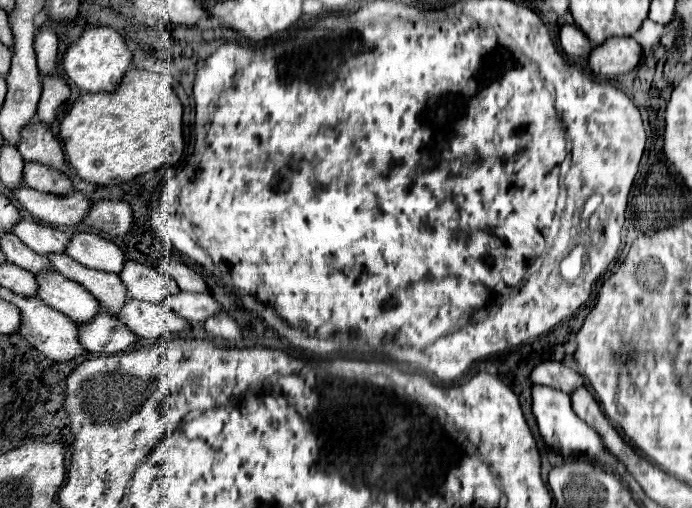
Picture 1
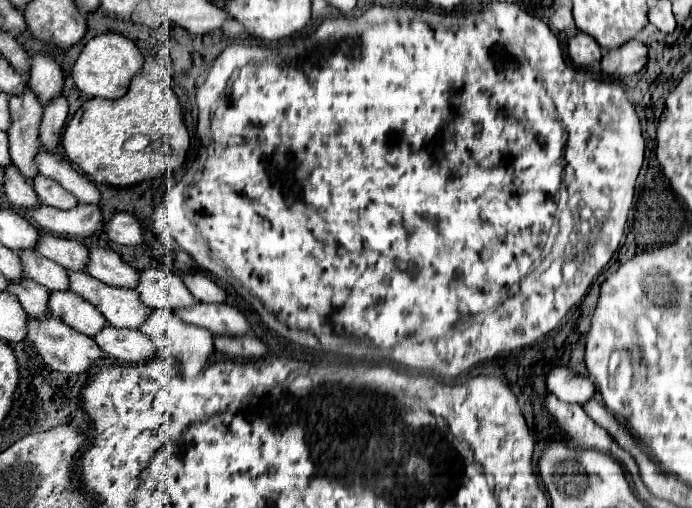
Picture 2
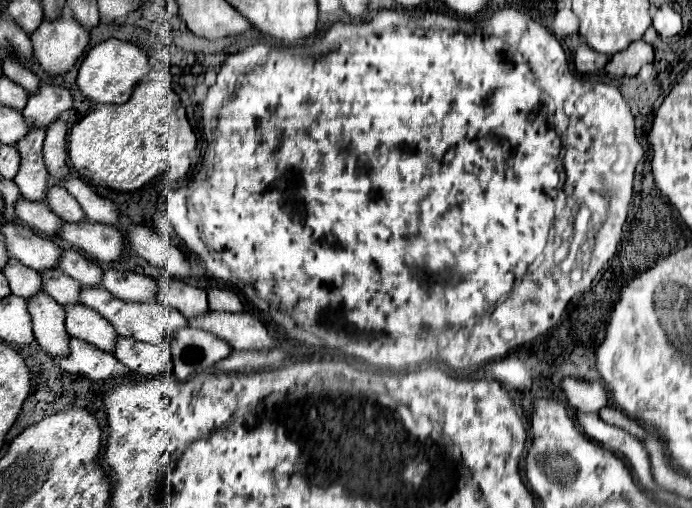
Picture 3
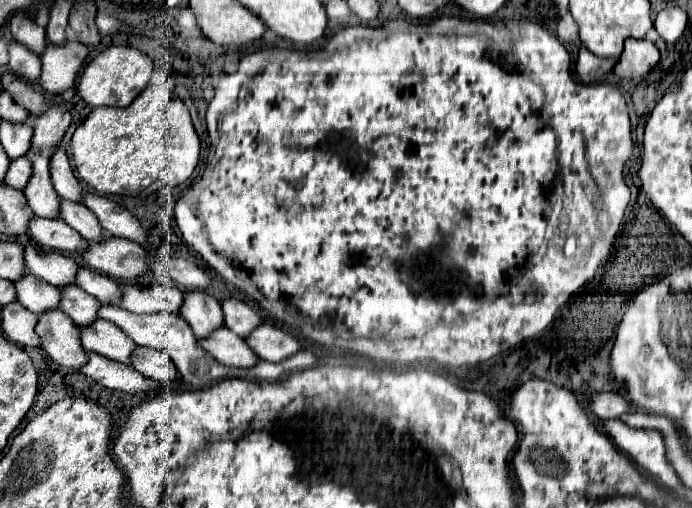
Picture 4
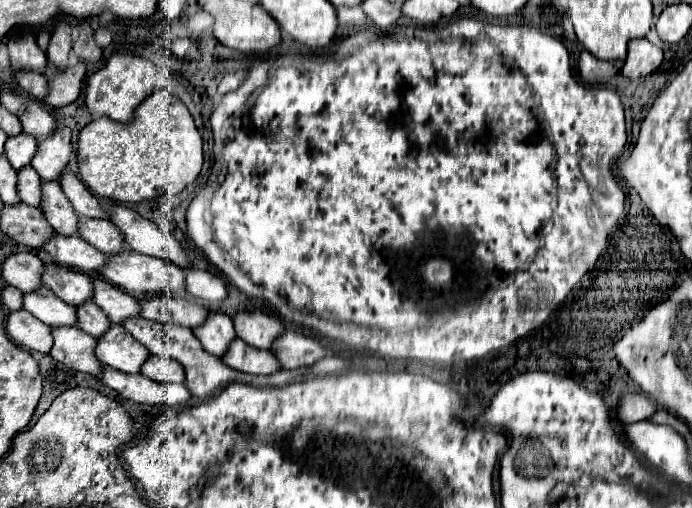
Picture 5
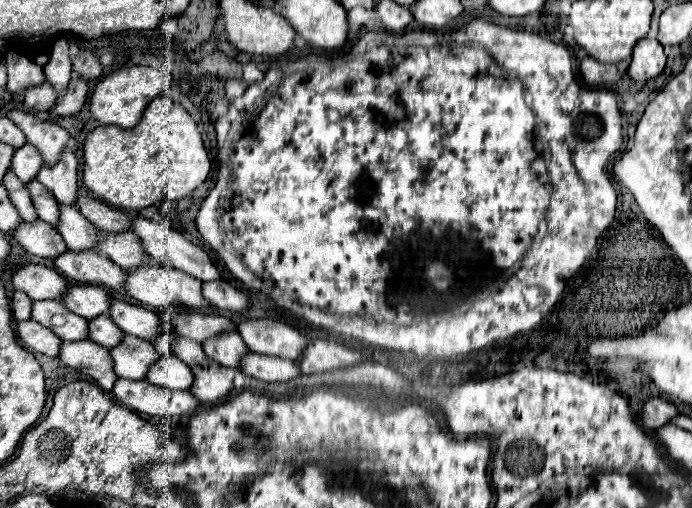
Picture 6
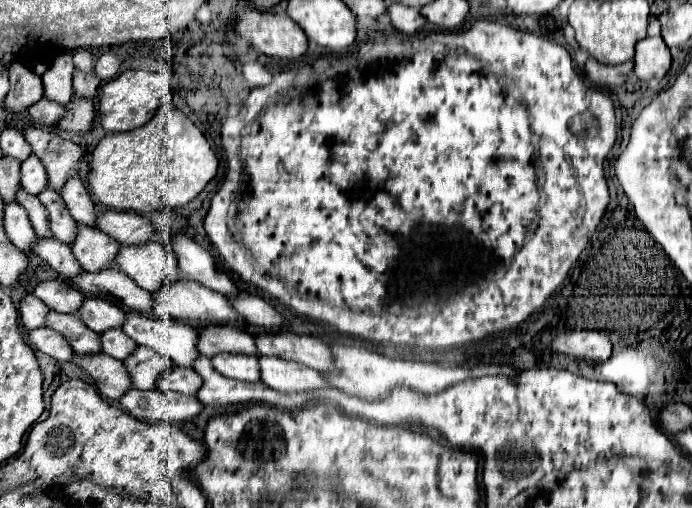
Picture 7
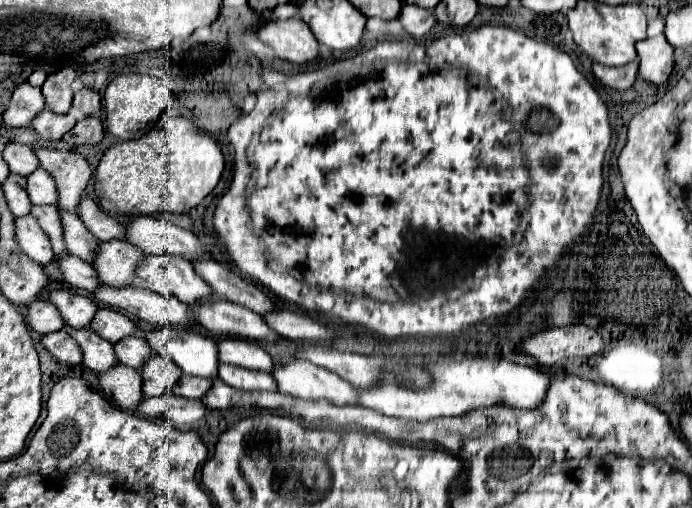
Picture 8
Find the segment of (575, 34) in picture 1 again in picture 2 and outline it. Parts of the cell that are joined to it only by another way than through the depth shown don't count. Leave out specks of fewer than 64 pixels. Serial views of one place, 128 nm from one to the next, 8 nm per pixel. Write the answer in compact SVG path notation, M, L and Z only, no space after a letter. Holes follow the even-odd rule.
M578 32L574 38L570 38L568 52L570 52L570 58L580 66L600 62L600 58L604 54L602 48L596 44L596 40L590 38L588 34L582 34L582 32Z

